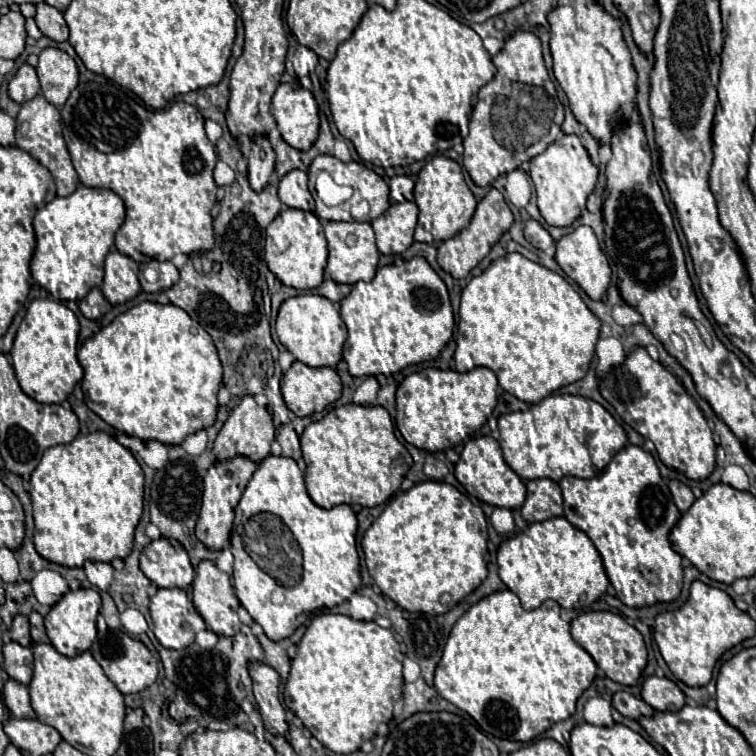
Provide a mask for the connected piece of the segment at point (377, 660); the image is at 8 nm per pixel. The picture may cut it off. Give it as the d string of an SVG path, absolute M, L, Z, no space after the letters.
M318 614L308 624L298 654L292 658L284 704L328 750L352 754L364 740L372 738L372 724L392 718L394 702L402 694L402 658L392 632L376 622Z

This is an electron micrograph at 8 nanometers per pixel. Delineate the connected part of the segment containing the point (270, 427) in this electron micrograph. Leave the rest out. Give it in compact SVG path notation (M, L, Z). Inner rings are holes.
M244 396L240 400L240 404L230 412L222 430L218 432L212 452L214 452L216 460L232 460L236 456L244 456L244 458L250 458L252 462L260 464L270 454L272 440L274 440L274 422L272 422L270 412L266 408L258 406L254 402L254 396Z

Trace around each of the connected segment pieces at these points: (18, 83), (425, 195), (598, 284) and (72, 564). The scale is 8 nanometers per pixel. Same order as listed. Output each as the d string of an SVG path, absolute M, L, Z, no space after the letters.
M22 64L16 72L16 76L8 84L10 98L16 100L18 104L24 104L24 102L32 100L38 92L40 92L40 84L38 84L36 70L30 64Z
M440 154L430 158L424 164L424 168L420 170L416 186L414 186L414 202L420 208L414 240L428 242L428 244L438 244L446 238L456 236L460 230L464 230L468 226L468 222L476 210L476 198L462 178L460 164L446 156L440 156Z
M578 226L576 230L572 230L570 234L564 234L558 242L556 242L556 262L558 266L576 282L580 284L580 288L592 298L592 300L602 300L602 296L606 294L606 288L610 284L610 264L608 258L604 256L598 238L594 234L594 230L590 226Z
M92 432L70 444L48 448L30 478L36 552L68 568L80 568L86 560L124 560L132 552L134 528L142 516L142 494L140 464L106 432Z

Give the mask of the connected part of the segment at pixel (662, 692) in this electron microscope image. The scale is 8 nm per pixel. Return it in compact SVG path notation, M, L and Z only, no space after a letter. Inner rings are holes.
M658 676L644 678L642 698L654 710L660 710L660 712L676 712L686 702L684 692L670 678L658 678Z

